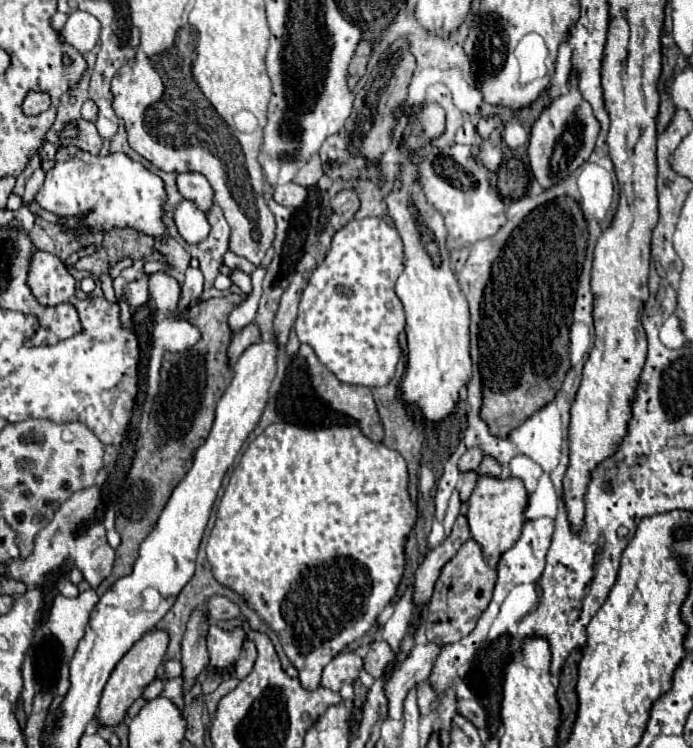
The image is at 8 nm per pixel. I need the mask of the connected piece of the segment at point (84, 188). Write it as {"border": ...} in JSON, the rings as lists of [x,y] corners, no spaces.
{"border":[[[62,146],[56,154],[56,164],[54,168],[50,168],[46,172],[46,180],[44,186],[40,188],[40,192],[36,194],[36,202],[58,214],[58,216],[66,216],[66,214],[84,214],[84,224],[104,232],[110,228],[124,228],[130,226],[134,230],[140,230],[144,234],[150,236],[162,236],[166,232],[164,224],[162,224],[162,202],[166,200],[164,194],[164,182],[152,174],[150,170],[146,170],[140,162],[130,160],[126,154],[108,154],[108,156],[92,156],[88,152],[82,152],[76,146]]]}

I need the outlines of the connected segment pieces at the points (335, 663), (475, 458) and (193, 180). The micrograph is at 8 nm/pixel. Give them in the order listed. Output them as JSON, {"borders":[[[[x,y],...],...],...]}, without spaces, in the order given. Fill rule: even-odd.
{"borders":[[[[342,652],[342,654],[334,656],[332,662],[324,668],[320,686],[334,690],[334,692],[340,692],[340,688],[344,684],[352,684],[358,678],[362,664],[364,662],[356,652]]],[[[470,448],[462,458],[460,458],[460,462],[458,462],[458,466],[460,466],[460,470],[462,472],[466,472],[466,470],[476,470],[478,466],[480,466],[480,462],[482,462],[482,450],[478,450],[478,448]]],[[[192,170],[180,172],[176,176],[176,182],[178,182],[178,190],[184,198],[194,200],[196,206],[204,212],[210,210],[210,206],[214,202],[214,194],[212,194],[212,186],[208,184],[204,174],[198,174],[198,172],[192,172]]]]}

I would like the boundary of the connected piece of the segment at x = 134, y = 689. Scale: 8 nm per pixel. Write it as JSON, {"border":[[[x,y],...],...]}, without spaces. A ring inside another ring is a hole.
{"border":[[[152,630],[148,634],[144,634],[122,658],[122,662],[118,662],[118,666],[114,668],[114,674],[110,676],[110,682],[106,684],[106,690],[102,692],[102,700],[100,700],[100,714],[98,720],[104,726],[116,726],[118,722],[124,720],[126,710],[132,706],[132,702],[136,698],[142,696],[142,690],[154,680],[154,676],[158,674],[158,668],[162,666],[162,660],[166,656],[168,650],[168,632],[166,630]]]}

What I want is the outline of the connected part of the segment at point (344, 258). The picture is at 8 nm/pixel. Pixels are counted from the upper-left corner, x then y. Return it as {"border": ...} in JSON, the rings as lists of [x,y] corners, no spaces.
{"border":[[[382,218],[350,220],[332,238],[332,248],[324,262],[310,276],[308,286],[300,298],[300,310],[294,324],[298,340],[310,344],[320,362],[346,384],[386,386],[400,360],[398,334],[404,332],[404,308],[394,292],[398,274],[402,274],[402,238]]]}

